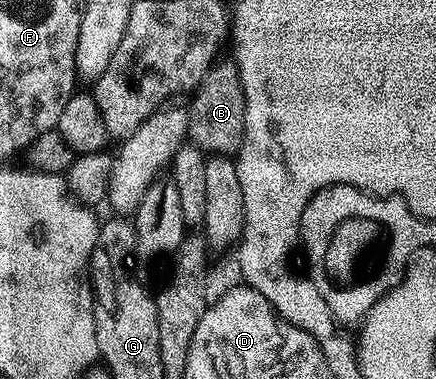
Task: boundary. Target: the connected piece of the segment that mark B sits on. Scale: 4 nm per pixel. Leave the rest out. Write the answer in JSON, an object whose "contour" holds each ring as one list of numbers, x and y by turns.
{"contour":[[226,57,223,63,215,62,206,70,205,77,198,84,193,95,194,100,188,103,189,142,195,143,201,151,210,155,237,156,239,149,246,141,246,126,244,125,246,102,238,64,230,57]]}

